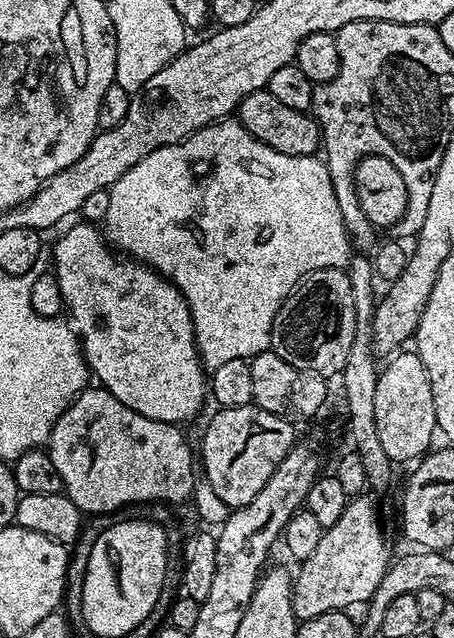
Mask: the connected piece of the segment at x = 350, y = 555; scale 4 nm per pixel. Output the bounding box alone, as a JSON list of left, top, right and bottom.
[292,494,390,621]

